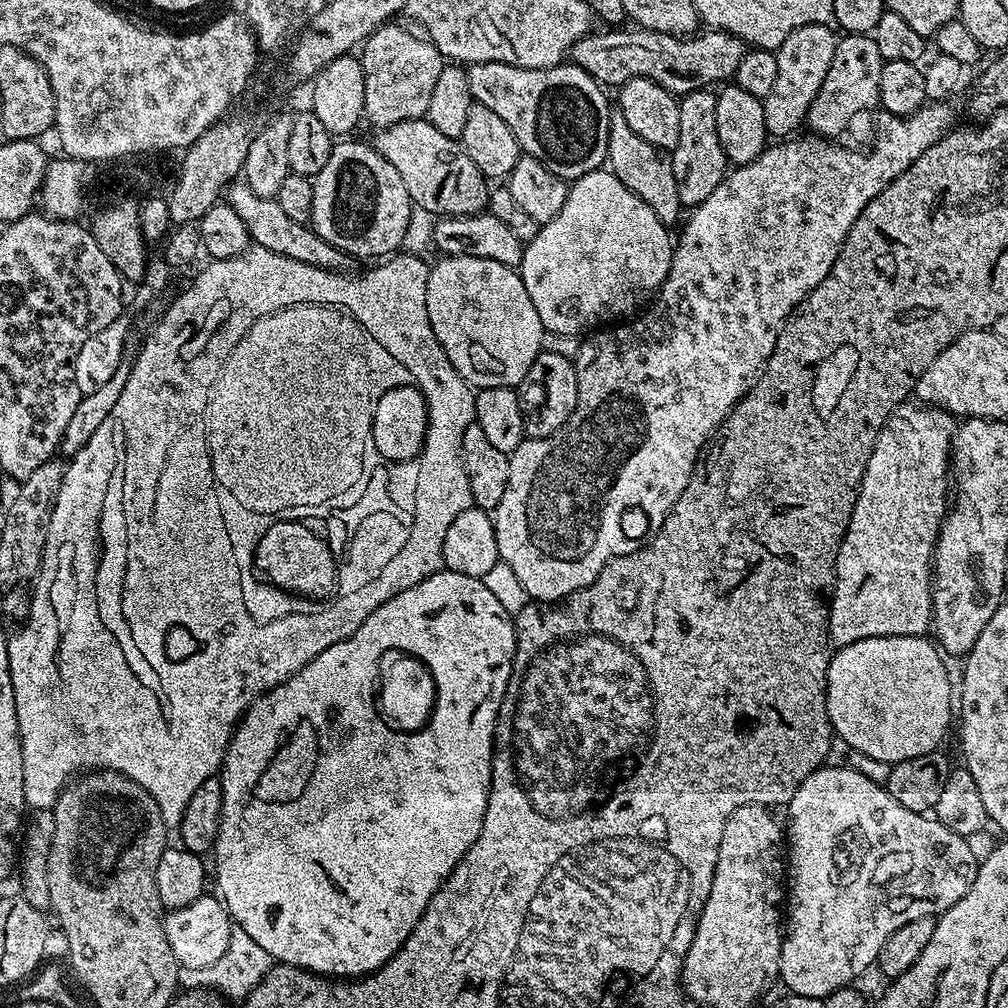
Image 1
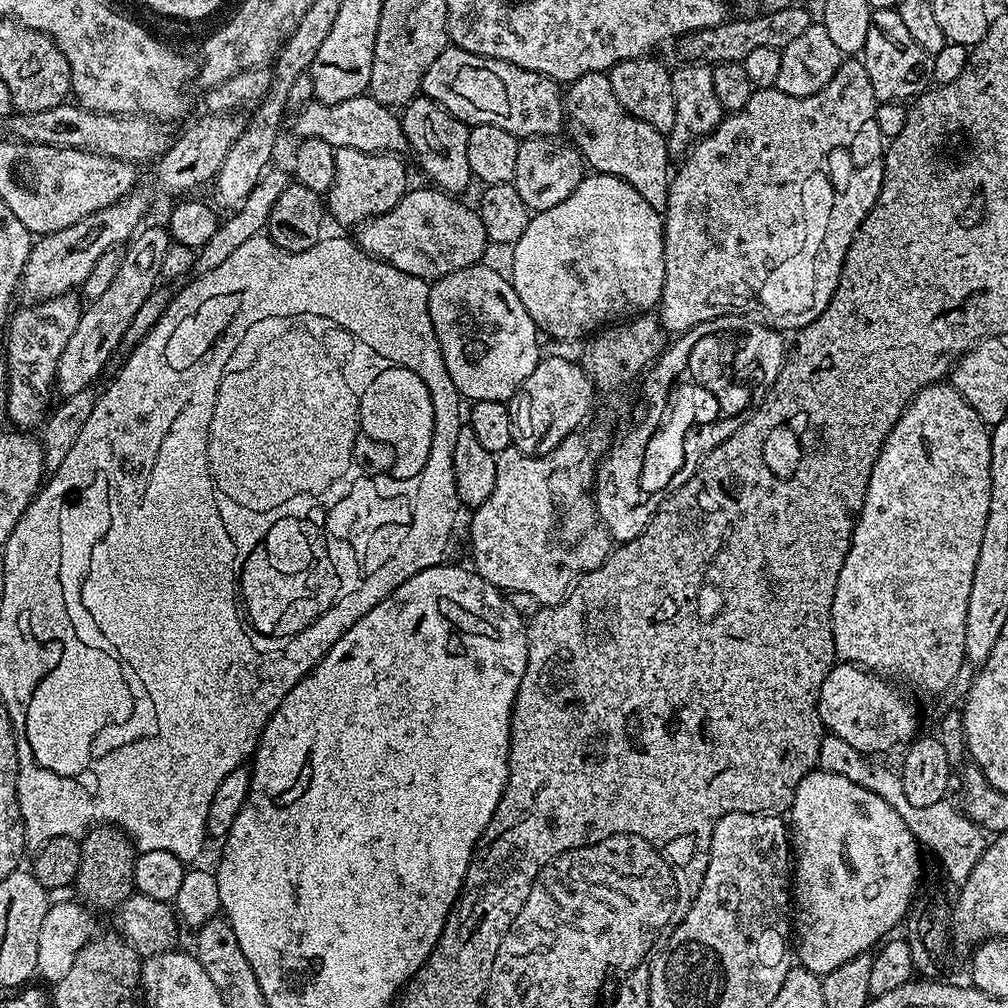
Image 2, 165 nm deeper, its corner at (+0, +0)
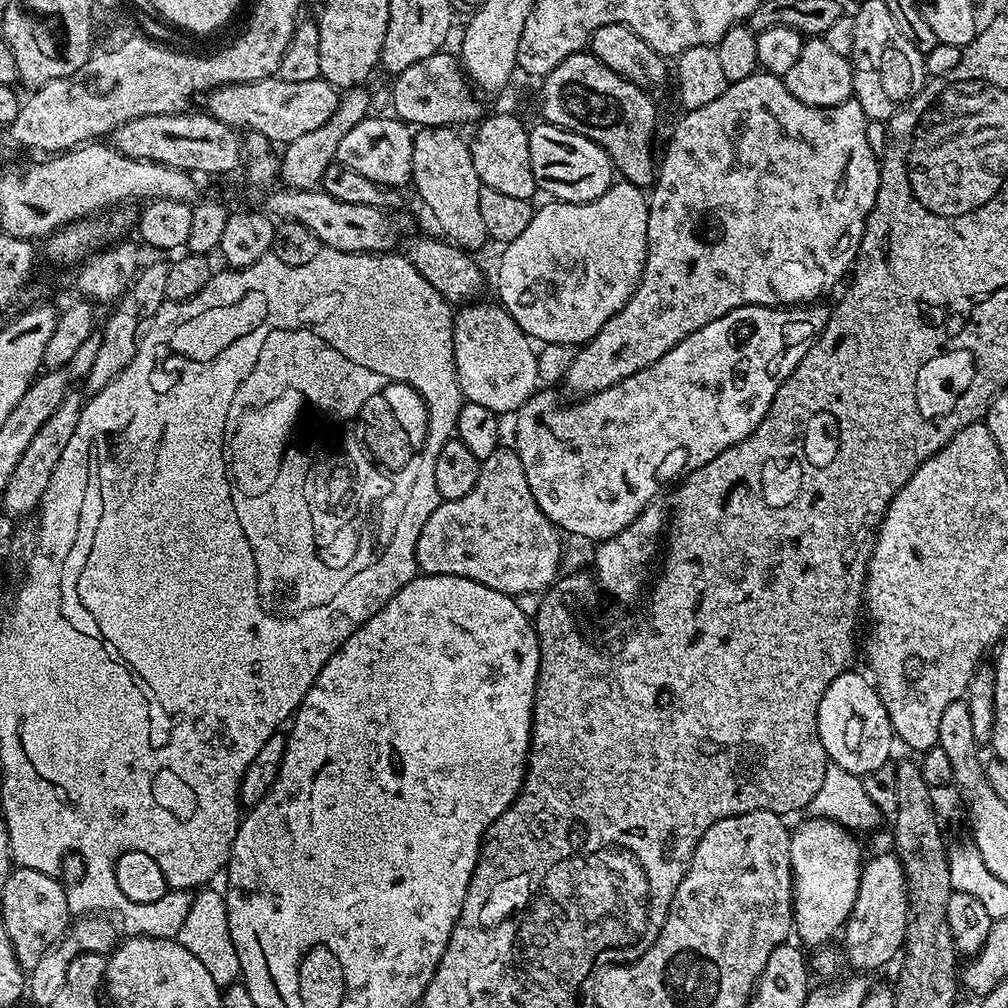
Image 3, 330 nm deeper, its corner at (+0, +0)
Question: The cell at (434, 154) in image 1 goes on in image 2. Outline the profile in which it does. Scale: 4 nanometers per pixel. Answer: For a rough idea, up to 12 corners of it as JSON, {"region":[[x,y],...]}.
{"region":[[371,94],[309,102],[297,137],[400,154],[400,116]]}

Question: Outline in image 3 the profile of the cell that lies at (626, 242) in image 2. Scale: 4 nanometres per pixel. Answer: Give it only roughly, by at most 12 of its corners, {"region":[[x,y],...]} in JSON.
{"region":[[648,196],[544,203],[503,245],[524,335],[583,346],[634,294]]}

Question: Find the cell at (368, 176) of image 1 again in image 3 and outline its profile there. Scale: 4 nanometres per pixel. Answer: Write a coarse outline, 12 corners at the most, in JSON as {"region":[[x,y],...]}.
{"region":[[369,114],[338,145],[335,163],[381,188],[412,178],[414,132]]}

